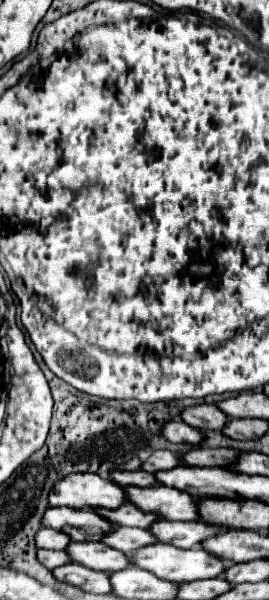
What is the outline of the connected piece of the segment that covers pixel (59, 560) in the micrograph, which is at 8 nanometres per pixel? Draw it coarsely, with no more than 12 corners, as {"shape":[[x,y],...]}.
{"shape":[[37,550],[49,570],[71,562],[61,550]]}

